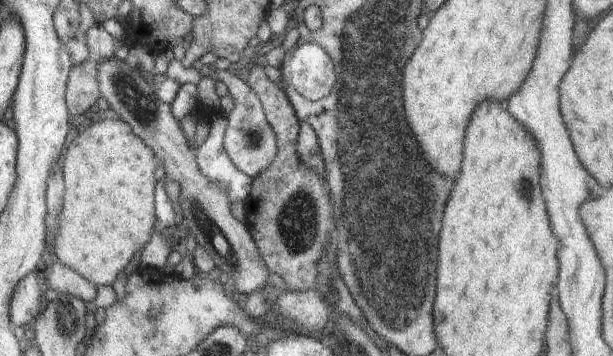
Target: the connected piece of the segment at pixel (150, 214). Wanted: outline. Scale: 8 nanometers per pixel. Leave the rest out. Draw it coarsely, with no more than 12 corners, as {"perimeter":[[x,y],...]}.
{"perimeter":[[111,114],[63,162],[55,256],[94,285],[155,228],[151,148]]}

